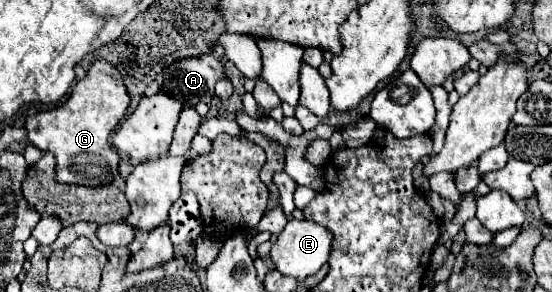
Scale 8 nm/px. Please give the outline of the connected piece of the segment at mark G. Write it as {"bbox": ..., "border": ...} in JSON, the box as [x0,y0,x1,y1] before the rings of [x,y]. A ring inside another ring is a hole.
{"bbox":[25,59,129,187],"border":[[[97,59],[89,67],[87,77],[75,85],[71,97],[63,105],[29,117],[25,127],[29,131],[29,141],[37,149],[55,155],[57,183],[101,187],[113,183],[113,179],[119,175],[121,157],[111,145],[109,137],[117,129],[127,107],[129,95],[121,73],[105,59]]]}

